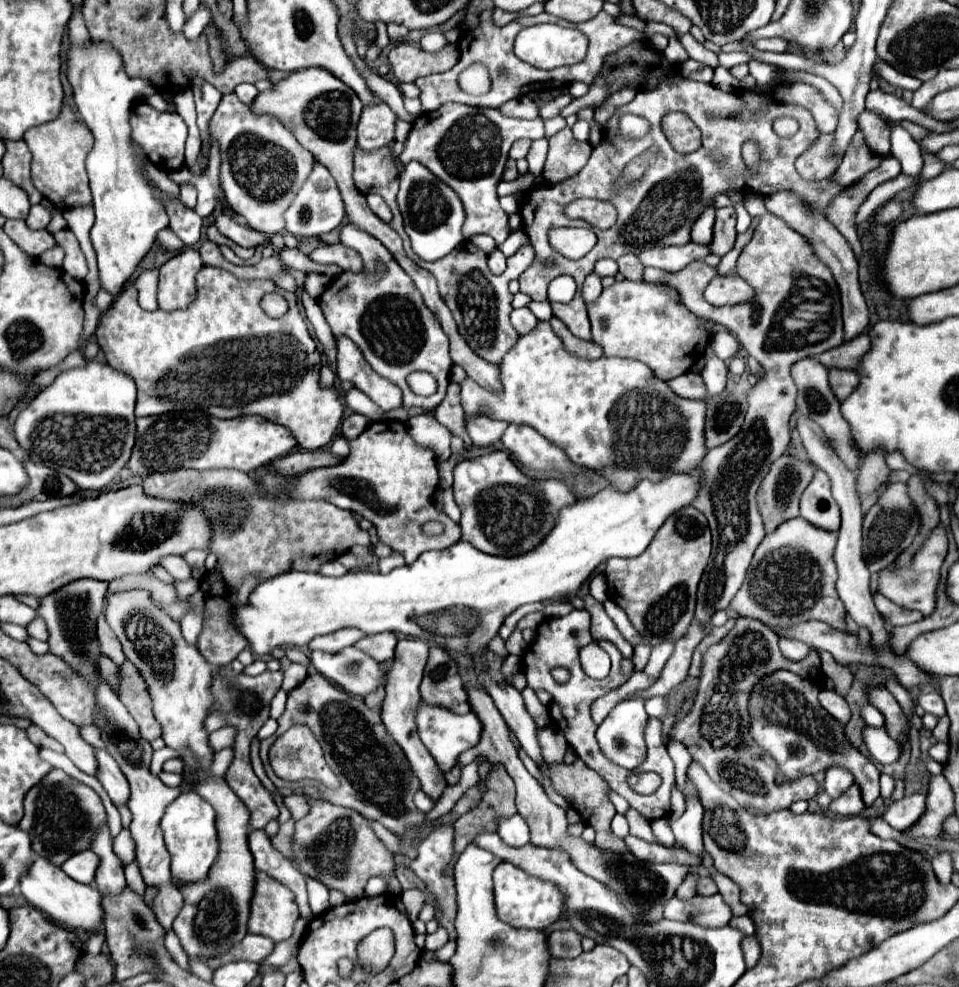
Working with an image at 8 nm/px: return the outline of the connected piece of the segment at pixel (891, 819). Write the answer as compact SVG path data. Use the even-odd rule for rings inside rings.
M925 794L903 796L901 800L889 804L889 808L883 814L883 820L895 830L907 830L913 822L917 822L917 816L923 814L923 806Z

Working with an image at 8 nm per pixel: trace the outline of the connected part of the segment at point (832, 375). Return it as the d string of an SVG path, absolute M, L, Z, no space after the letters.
M829 368L829 384L837 400L845 400L859 384L859 378L853 370L839 370L839 368Z

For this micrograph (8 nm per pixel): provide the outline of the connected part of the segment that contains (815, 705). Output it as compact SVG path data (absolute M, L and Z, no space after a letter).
M777 670L765 676L751 694L753 738L777 760L783 780L815 774L829 766L847 766L861 788L865 806L873 806L879 798L879 768L847 742L843 726L825 714L817 694L819 688L815 684L789 670Z

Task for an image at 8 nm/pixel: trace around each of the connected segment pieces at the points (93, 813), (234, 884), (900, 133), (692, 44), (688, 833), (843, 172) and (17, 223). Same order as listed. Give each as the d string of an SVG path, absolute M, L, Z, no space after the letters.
M51 770L37 786L33 786L33 790L29 790L25 796L25 816L19 822L19 826L31 834L35 854L47 858L55 866L61 866L73 852L89 850L95 834L105 824L107 812L99 794L63 770Z
M145 590L111 594L105 618L119 638L127 660L141 670L149 686L153 714L163 728L163 740L169 748L177 750L185 762L183 776L191 780L193 792L205 798L215 810L215 828L219 836L217 860L211 864L207 878L177 886L183 894L183 908L173 922L173 932L189 958L207 960L223 956L247 934L249 904L255 888L255 868L249 846L245 846L245 834L249 832L249 810L245 810L245 804L233 794L233 790L229 790L225 778L209 774L215 750L209 744L205 718L215 702L211 692L213 668L201 658L195 646L189 646L183 640L179 624L157 608Z
M881 116L889 128L891 128L891 154L899 158L903 174L907 176L919 176L921 174L921 154L917 142L911 138L911 134L899 124L885 116Z
M689 32L687 34L677 34L677 40L683 44L683 48L687 50L687 54L693 60L699 60L711 68L717 68L717 56L713 52L709 52L705 46L701 46Z
M687 796L687 808L685 814L679 820L671 820L669 826L675 834L675 840L693 856L703 858L705 848L701 840L701 818L703 818L703 806L697 796Z
M857 132L853 136L853 142L849 144L849 150L845 152L843 162L835 170L833 178L841 186L849 186L849 182L855 182L857 178L861 178L861 174L873 170L873 166L877 166L879 162L881 160L875 158L875 154L871 154L869 148L865 146L865 140L861 138L861 132Z
M7 220L3 230L21 250L35 258L39 258L45 250L49 250L49 246L55 244L55 238L49 232L27 228L25 220Z

